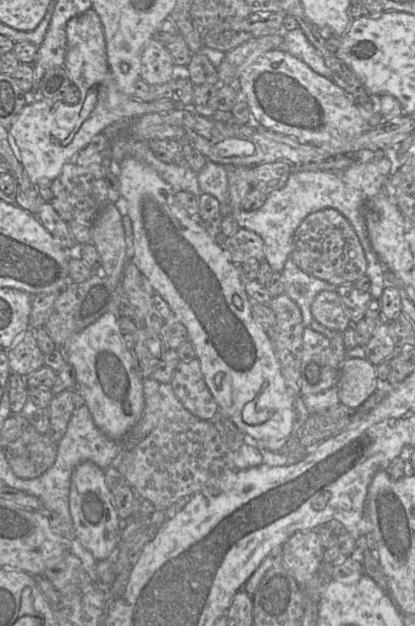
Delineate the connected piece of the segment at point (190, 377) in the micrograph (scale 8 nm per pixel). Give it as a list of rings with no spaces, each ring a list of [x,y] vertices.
[[[198,359],[180,361],[170,384],[183,406],[199,420],[211,421],[220,411],[204,380]]]

